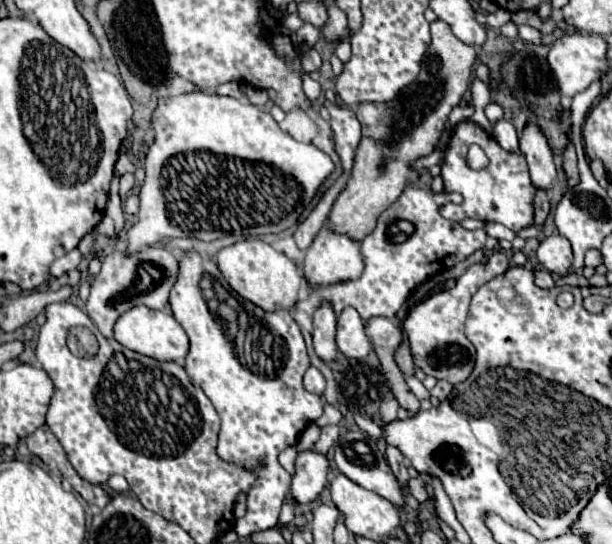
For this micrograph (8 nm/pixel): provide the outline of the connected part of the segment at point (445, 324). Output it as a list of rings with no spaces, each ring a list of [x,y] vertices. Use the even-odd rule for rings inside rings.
[[[495,251],[489,261],[471,265],[457,279],[457,285],[453,289],[435,293],[423,299],[415,309],[411,309],[411,313],[407,315],[403,323],[403,329],[411,343],[411,355],[413,355],[415,367],[423,369],[425,375],[431,375],[435,379],[445,379],[453,385],[463,383],[471,375],[475,367],[475,347],[471,345],[471,341],[465,337],[465,331],[463,331],[471,297],[481,285],[485,285],[497,275],[503,275],[507,269],[509,269],[509,259],[505,257],[505,253]]]

